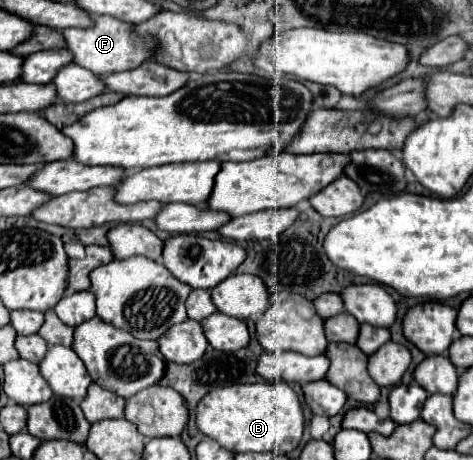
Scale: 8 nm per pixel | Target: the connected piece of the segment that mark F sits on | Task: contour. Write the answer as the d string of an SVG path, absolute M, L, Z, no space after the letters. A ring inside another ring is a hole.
M91 16L93 24L89 28L65 28L61 34L65 38L67 50L73 54L73 62L81 68L87 68L95 76L105 76L111 72L123 72L139 66L143 60L147 60L147 50L131 38L131 24L119 22L111 16Z

